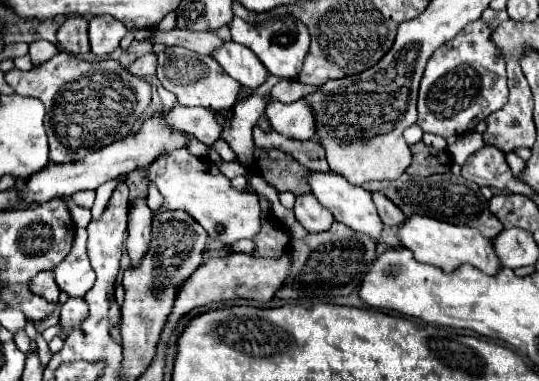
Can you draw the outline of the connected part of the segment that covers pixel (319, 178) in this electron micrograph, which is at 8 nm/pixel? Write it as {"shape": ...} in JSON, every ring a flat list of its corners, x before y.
{"shape":[[311,172,307,176,307,184,311,188,311,192,319,198,319,202,331,210,331,214,335,216,337,222,343,222,347,224,349,228,357,230,357,232,363,232,363,234,369,234,371,238,379,238,381,234,381,228,383,228,383,222,377,214,377,208,371,200,371,192,367,192,365,188,361,186,353,186,351,182,347,182,345,176,337,174,337,172]]}

